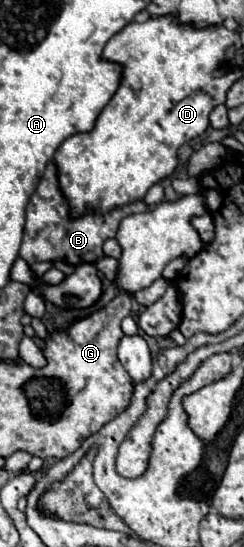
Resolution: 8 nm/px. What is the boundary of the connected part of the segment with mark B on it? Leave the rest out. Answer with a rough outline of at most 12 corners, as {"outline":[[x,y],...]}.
{"outline":[[50,162],[26,208],[20,258],[74,266],[104,256],[144,200],[72,218]]}

